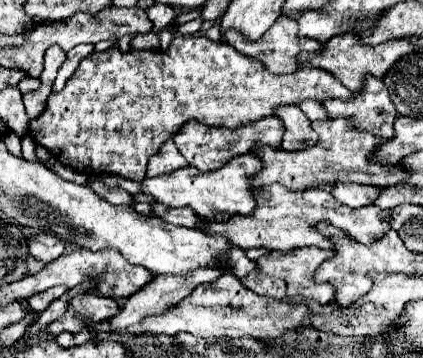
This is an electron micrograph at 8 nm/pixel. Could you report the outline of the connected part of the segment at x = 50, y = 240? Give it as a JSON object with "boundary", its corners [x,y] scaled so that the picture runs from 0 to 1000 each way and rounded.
{"boundary":[[[90,651],[90,656],[66,668],[66,696],[71,696],[76,718],[85,718],[104,735],[118,735],[151,707],[156,679],[118,651]]]}

